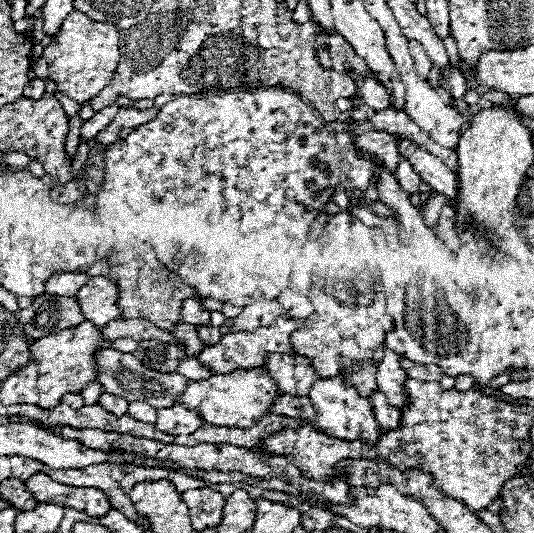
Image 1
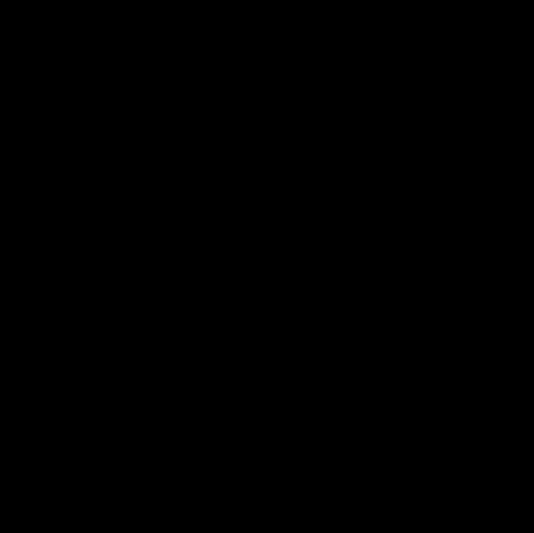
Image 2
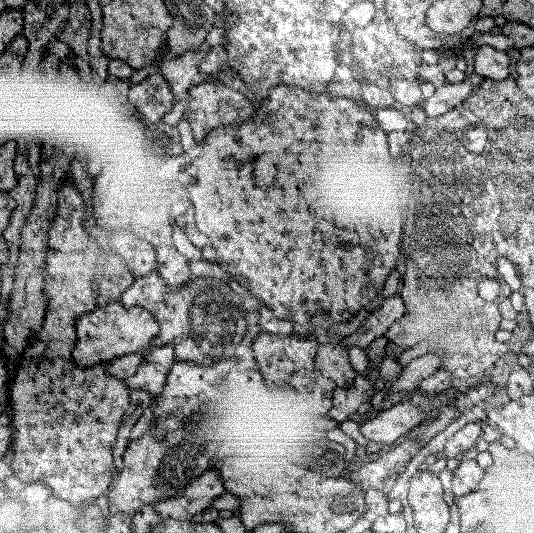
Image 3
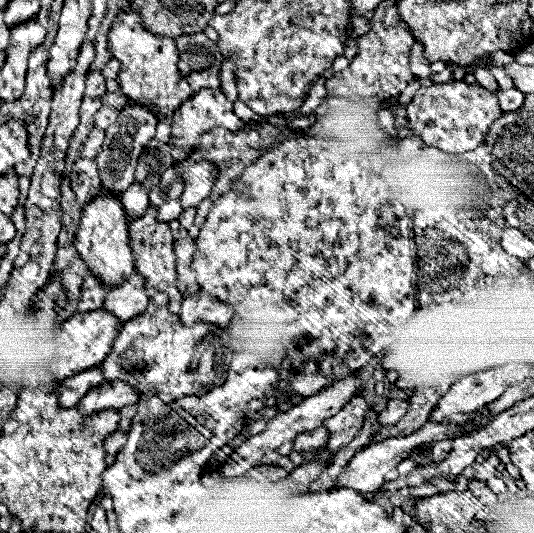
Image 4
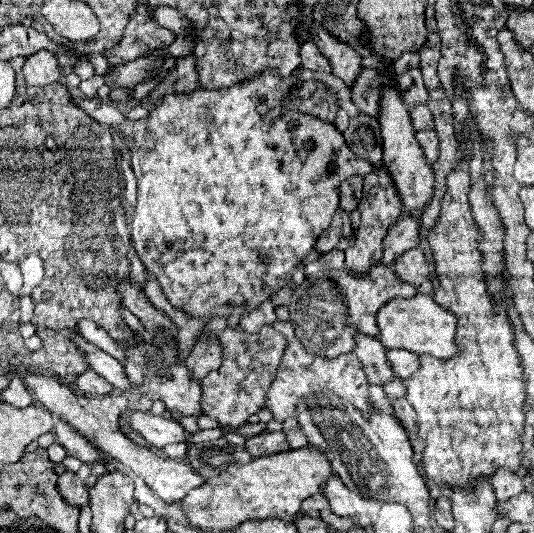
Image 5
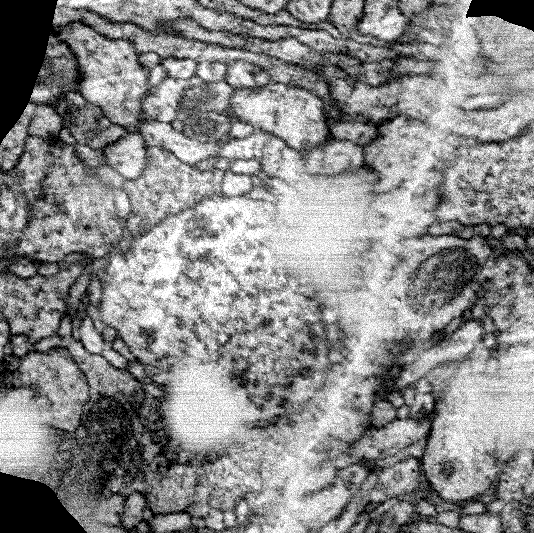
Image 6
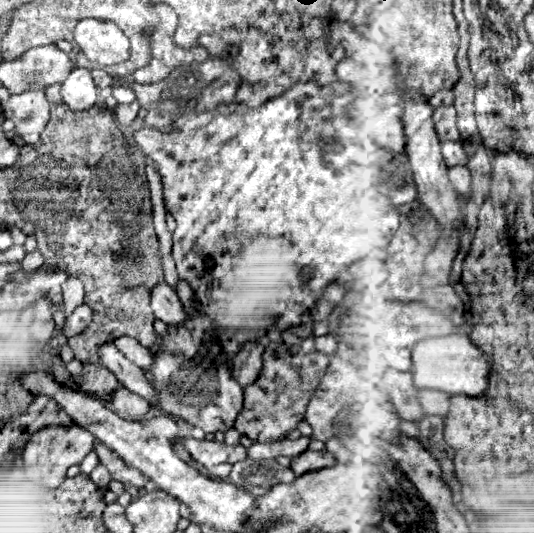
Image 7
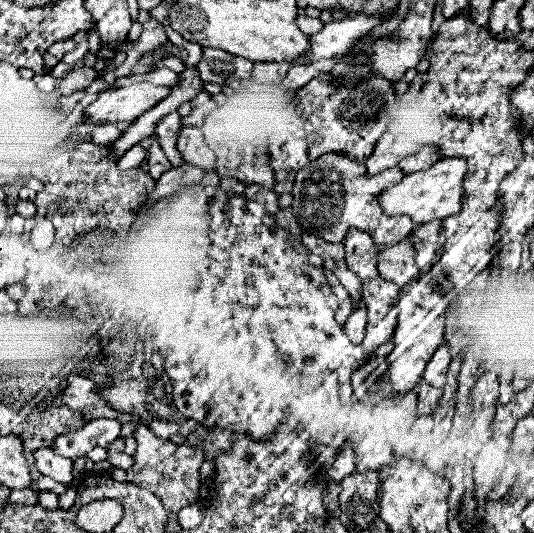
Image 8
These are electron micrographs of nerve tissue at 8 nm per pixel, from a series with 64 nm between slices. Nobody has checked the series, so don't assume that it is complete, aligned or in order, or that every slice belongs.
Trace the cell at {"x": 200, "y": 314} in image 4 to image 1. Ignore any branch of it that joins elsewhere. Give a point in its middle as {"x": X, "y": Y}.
{"x": 296, "y": 300}

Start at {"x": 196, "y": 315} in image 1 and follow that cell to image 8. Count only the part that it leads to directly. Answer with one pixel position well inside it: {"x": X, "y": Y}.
{"x": 344, "y": 306}

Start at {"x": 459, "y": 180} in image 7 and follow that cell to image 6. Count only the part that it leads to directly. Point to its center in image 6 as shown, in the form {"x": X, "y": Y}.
{"x": 240, "y": 75}

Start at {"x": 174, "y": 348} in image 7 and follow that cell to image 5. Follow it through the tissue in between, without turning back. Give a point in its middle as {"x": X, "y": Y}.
{"x": 153, "y": 368}

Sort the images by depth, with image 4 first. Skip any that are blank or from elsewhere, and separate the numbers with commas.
4, 1, 6, 8, 3, 5, 7

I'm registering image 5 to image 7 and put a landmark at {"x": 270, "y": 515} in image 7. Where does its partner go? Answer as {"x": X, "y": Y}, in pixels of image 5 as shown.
{"x": 225, "y": 495}

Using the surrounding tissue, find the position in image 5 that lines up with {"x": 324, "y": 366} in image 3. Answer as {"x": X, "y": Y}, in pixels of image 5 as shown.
{"x": 212, "y": 368}

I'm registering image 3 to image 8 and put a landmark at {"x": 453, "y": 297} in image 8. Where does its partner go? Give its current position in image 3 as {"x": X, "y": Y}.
{"x": 80, "y": 230}

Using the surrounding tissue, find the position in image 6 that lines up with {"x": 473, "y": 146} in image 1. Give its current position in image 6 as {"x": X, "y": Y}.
{"x": 440, "y": 465}

